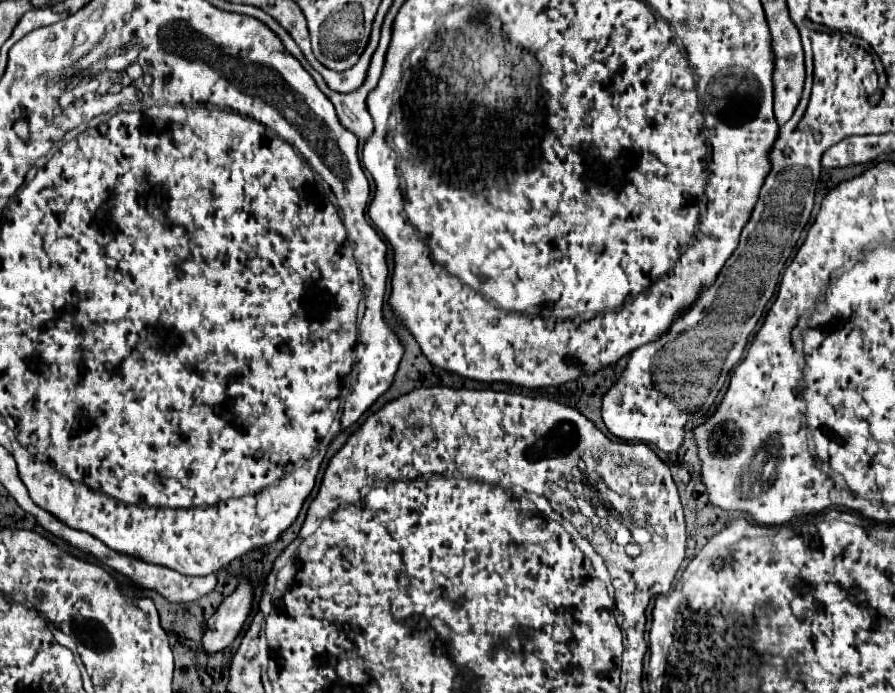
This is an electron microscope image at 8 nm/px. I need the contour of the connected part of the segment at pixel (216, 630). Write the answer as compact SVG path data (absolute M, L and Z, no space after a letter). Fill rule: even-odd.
M244 580L206 622L202 650L206 654L216 654L226 646L230 646L238 636L242 624L246 622L250 606L252 606L252 584L250 580Z

